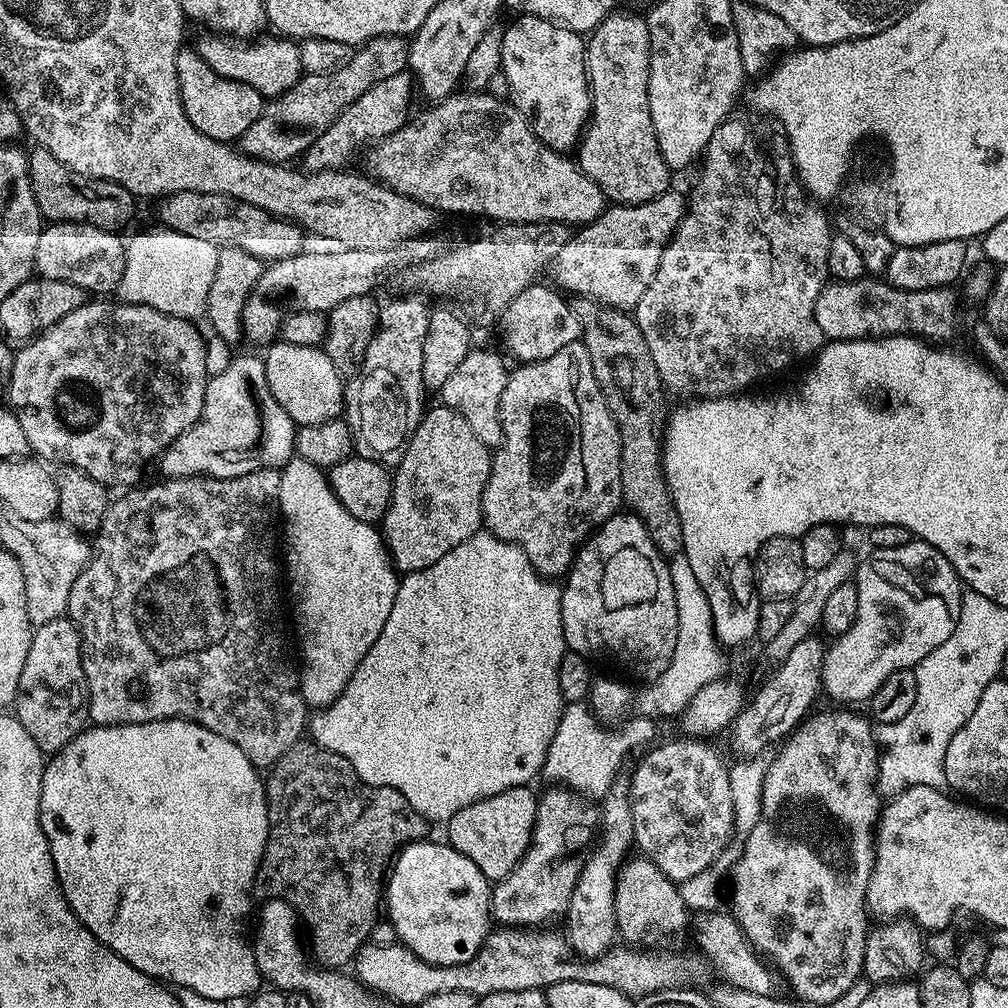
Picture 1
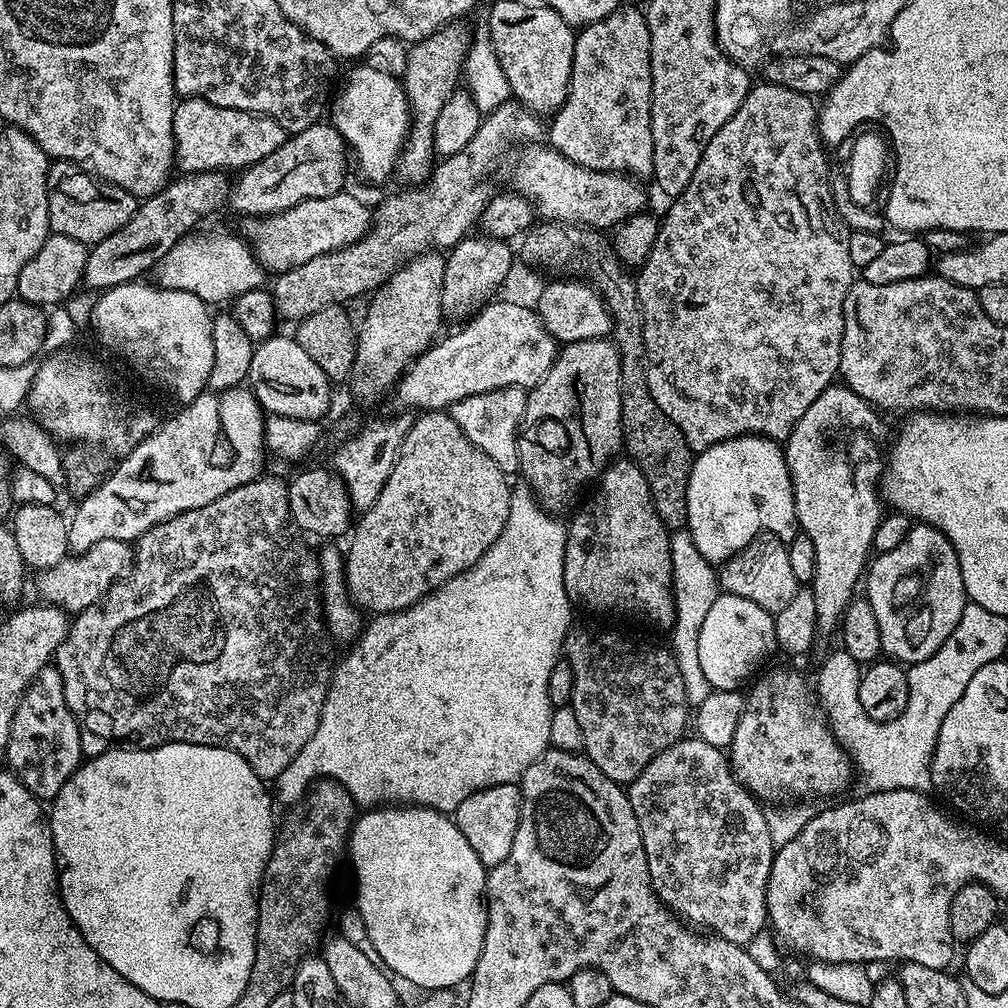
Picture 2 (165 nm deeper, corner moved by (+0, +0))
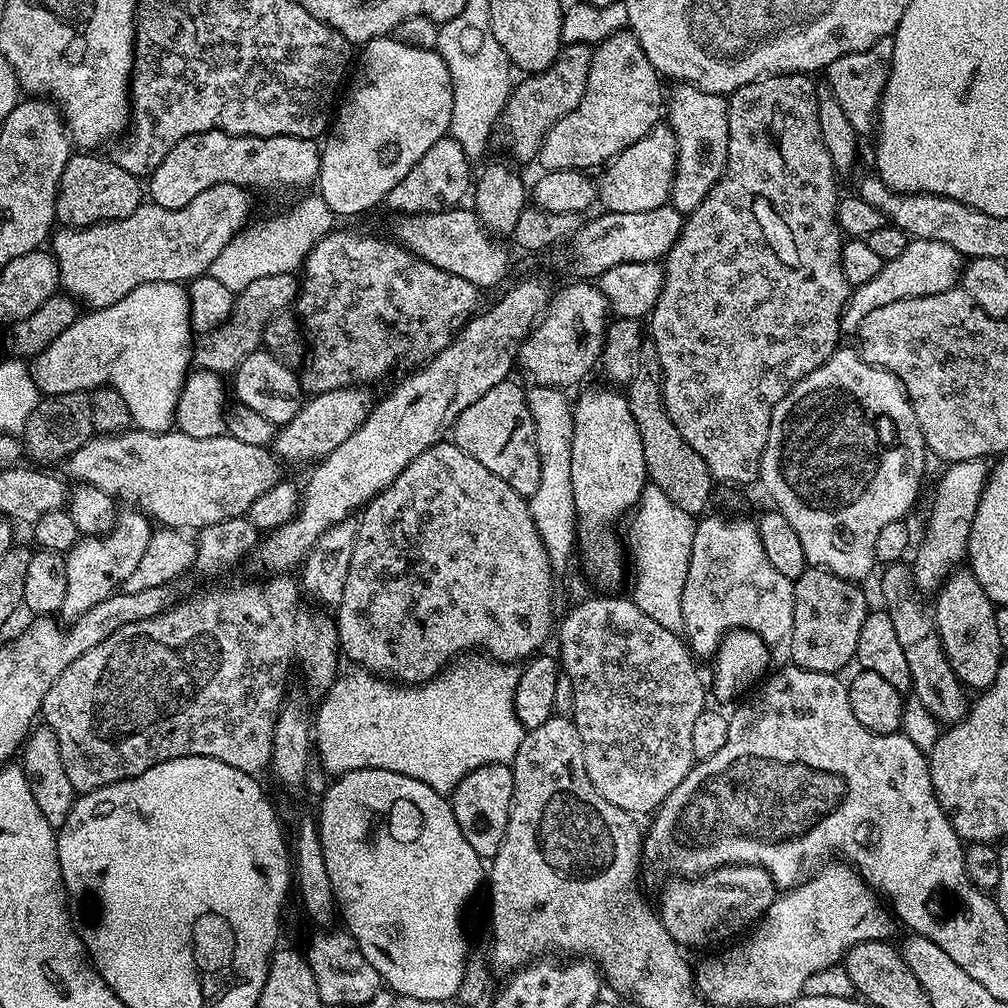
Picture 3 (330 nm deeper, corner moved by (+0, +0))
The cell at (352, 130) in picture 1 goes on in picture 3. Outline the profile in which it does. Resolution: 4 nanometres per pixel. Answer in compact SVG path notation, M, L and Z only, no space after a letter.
M219 184L218 186L212 186L210 190L204 190L202 194L198 194L198 198L194 198L194 202L190 202L178 210L163 208L151 202L141 202L138 206L138 210L134 210L134 214L130 214L121 220L106 220L102 224L92 224L89 228L61 227L59 231L51 237L50 251L58 262L60 283L63 291L77 301L83 302L83 300L85 300L85 302L88 303L87 307L89 309L105 308L114 302L118 302L118 298L126 298L126 294L130 294L130 290L134 290L146 282L174 282L178 284L181 282L191 282L195 280L196 277L205 275L218 258L218 254L222 254L222 250L233 243L236 237L245 231L246 225L244 225L244 223L247 222L248 215L252 212L252 200L248 196L251 195L247 188L239 188L237 184Z

